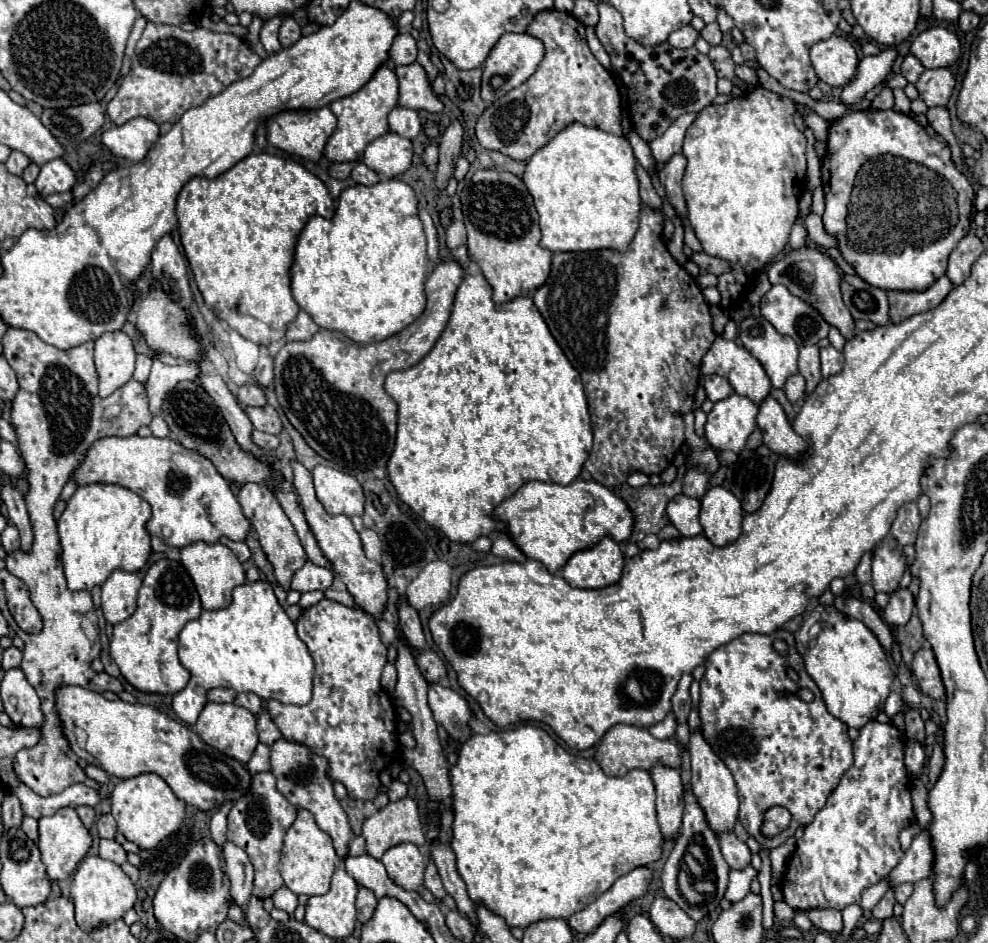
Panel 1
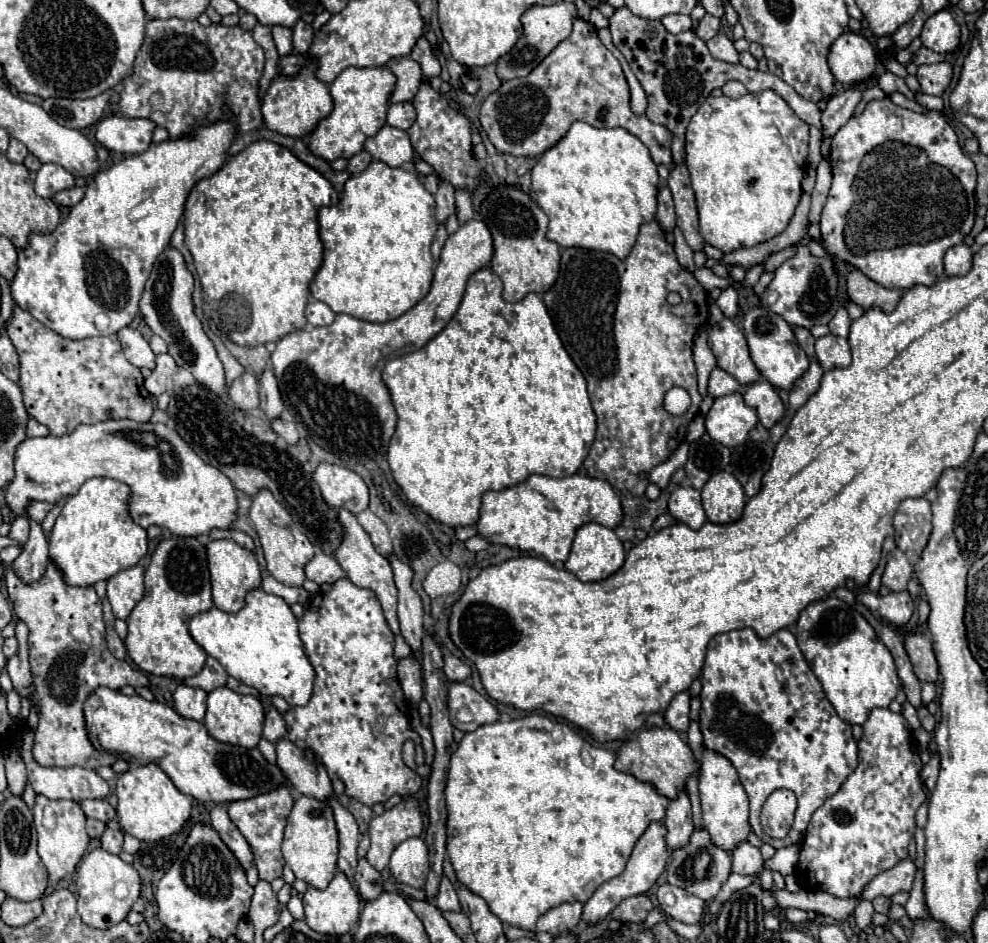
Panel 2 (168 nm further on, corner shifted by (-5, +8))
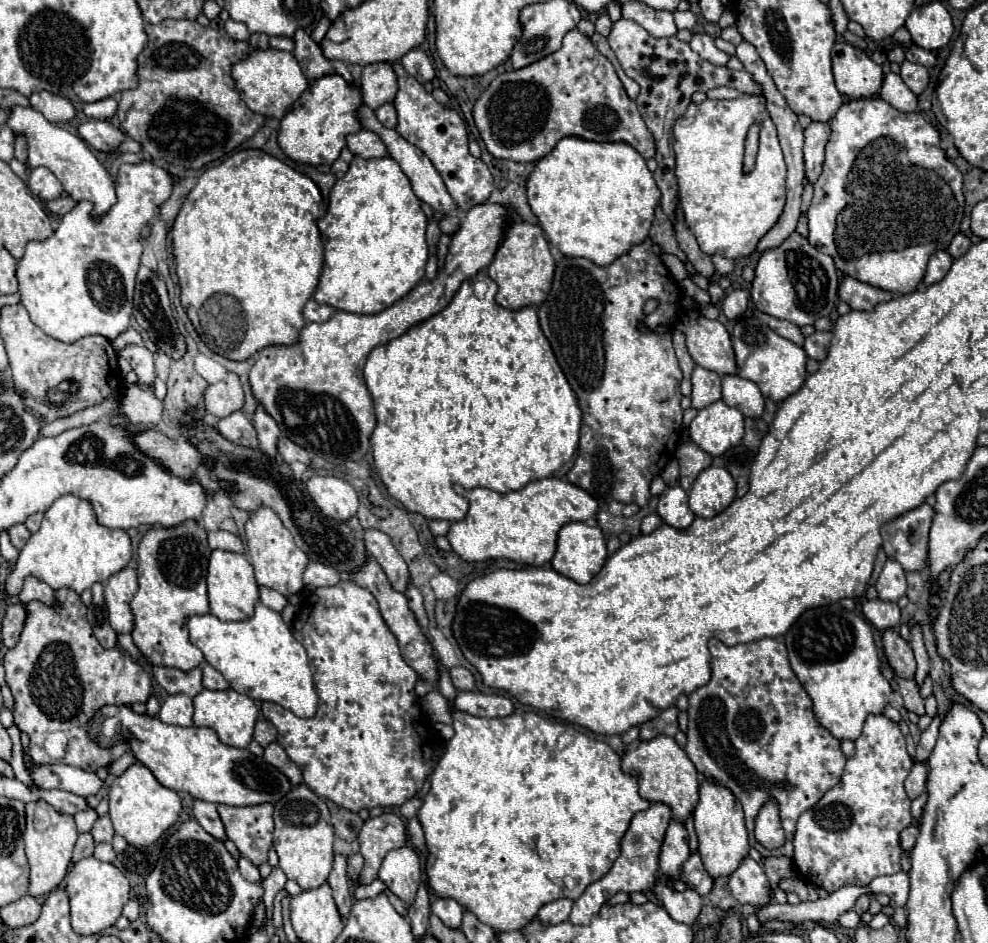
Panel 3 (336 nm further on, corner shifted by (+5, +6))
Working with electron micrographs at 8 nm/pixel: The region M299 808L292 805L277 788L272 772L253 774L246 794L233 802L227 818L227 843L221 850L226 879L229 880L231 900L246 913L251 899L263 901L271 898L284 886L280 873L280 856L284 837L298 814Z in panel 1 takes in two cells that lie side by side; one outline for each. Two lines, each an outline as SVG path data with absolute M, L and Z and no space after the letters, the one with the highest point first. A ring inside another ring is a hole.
M272 772L253 774L251 785L246 794L233 802L227 818L227 842L232 842L246 852L254 866L253 896L261 900L271 898L284 886L280 873L280 856L284 837L298 814L299 808L292 805L277 788Z
M227 842L221 850L226 879L229 880L231 900L246 913L253 896L254 866L244 850Z

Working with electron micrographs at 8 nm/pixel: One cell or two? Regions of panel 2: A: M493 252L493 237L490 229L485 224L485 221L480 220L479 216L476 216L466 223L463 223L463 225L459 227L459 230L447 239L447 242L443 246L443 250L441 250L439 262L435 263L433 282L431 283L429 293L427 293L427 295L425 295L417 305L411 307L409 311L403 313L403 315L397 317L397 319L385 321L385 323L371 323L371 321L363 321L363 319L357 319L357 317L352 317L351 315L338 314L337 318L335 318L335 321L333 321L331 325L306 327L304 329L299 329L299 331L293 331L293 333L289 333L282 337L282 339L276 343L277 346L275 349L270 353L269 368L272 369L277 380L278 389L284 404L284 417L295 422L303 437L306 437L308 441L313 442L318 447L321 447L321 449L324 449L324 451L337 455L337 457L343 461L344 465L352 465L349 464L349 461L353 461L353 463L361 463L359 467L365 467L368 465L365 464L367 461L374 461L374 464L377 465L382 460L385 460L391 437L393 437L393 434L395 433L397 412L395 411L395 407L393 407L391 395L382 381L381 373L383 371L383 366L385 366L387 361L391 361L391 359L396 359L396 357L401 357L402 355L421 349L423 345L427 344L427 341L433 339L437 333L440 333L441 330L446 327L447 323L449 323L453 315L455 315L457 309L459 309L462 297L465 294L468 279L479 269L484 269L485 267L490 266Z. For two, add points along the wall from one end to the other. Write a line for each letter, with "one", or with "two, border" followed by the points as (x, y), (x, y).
A: one

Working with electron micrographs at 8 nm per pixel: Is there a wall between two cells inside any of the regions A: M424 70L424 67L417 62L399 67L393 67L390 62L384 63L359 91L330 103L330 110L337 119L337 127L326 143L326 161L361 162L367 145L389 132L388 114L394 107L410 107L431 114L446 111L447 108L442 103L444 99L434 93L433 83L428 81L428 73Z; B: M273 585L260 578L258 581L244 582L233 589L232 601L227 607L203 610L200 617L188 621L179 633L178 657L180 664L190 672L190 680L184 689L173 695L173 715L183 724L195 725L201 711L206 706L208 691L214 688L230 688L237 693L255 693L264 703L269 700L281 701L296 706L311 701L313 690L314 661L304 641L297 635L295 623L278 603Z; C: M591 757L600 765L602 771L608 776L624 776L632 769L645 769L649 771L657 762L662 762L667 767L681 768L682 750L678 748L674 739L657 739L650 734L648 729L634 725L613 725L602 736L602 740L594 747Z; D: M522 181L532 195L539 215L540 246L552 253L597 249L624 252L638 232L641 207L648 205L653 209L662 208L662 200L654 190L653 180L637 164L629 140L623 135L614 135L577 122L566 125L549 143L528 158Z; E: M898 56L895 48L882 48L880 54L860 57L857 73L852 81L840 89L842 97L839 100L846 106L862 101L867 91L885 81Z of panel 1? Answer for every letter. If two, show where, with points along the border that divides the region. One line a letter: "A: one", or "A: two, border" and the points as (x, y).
A: two, border (394, 67), (393, 71), (398, 81), (398, 105)
B: one
C: one
D: two, border (637, 164), (634, 167), (634, 172), (638, 183), (639, 199), (643, 204)
E: one

